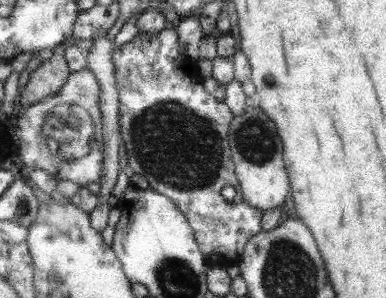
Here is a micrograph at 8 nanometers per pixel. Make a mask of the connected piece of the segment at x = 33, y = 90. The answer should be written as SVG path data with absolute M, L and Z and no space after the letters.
M58 45L54 55L41 61L39 67L30 75L26 88L20 92L18 108L27 109L44 98L57 94L72 74L65 59L65 47Z

